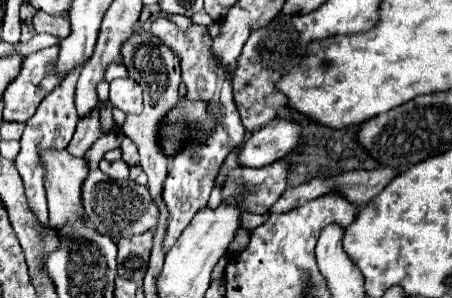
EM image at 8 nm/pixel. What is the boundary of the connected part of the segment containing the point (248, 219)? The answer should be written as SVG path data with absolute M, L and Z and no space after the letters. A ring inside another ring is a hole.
M243 212L241 215L241 226L247 231L252 231L261 224L265 223L268 220L269 216L269 212L263 215Z

